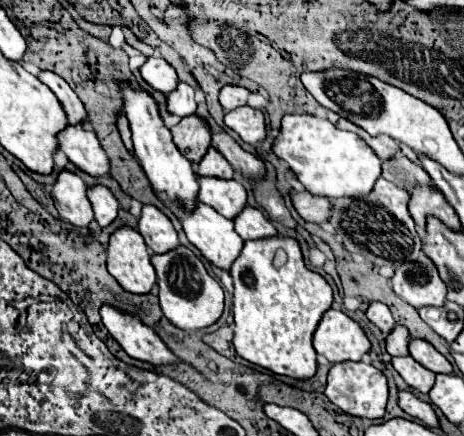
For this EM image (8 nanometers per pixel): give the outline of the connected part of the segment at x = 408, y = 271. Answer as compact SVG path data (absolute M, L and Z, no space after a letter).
M425 254L417 262L403 262L391 278L393 292L415 308L441 306L447 286L441 280L437 266Z

